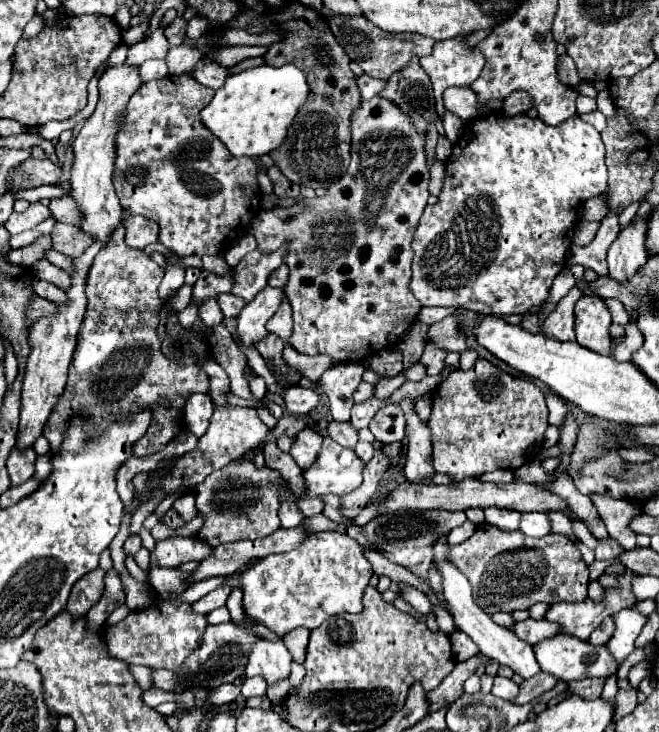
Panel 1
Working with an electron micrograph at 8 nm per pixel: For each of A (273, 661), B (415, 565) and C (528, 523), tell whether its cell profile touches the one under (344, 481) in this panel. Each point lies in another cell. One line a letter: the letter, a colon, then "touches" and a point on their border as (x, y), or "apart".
A: apart
B: touches (331, 494)
C: apart

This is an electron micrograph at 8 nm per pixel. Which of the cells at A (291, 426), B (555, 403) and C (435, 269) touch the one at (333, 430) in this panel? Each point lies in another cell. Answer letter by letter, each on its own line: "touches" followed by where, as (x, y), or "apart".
A: apart
B: apart
C: apart

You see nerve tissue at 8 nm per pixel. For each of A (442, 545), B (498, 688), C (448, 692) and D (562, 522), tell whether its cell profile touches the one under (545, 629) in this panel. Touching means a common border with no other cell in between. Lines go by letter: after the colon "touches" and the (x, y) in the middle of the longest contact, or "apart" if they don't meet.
A: touches (519, 637)
B: apart
C: apart
D: apart

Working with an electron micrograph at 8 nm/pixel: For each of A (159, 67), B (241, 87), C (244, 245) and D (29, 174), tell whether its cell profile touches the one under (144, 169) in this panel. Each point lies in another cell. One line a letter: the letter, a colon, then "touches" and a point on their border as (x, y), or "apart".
A: touches (155, 79)
B: touches (215, 135)
C: touches (235, 241)
D: apart

